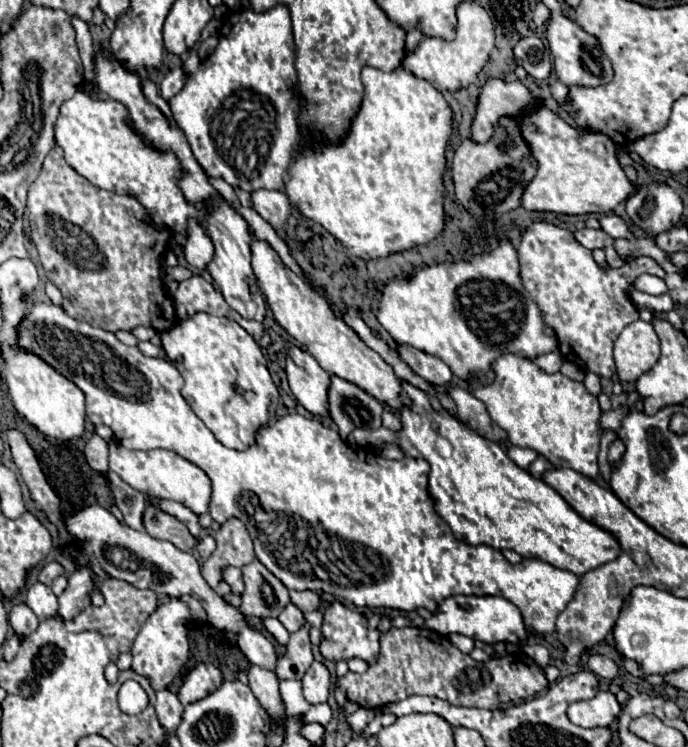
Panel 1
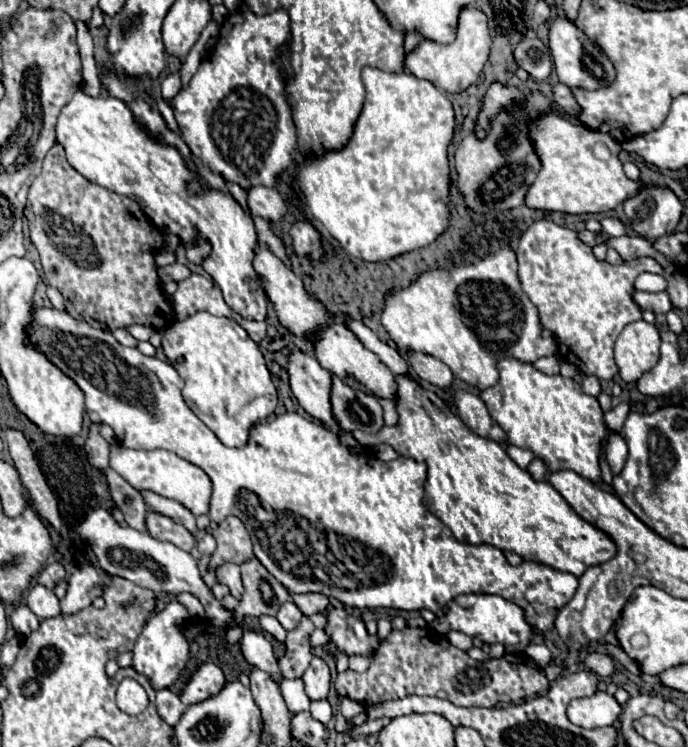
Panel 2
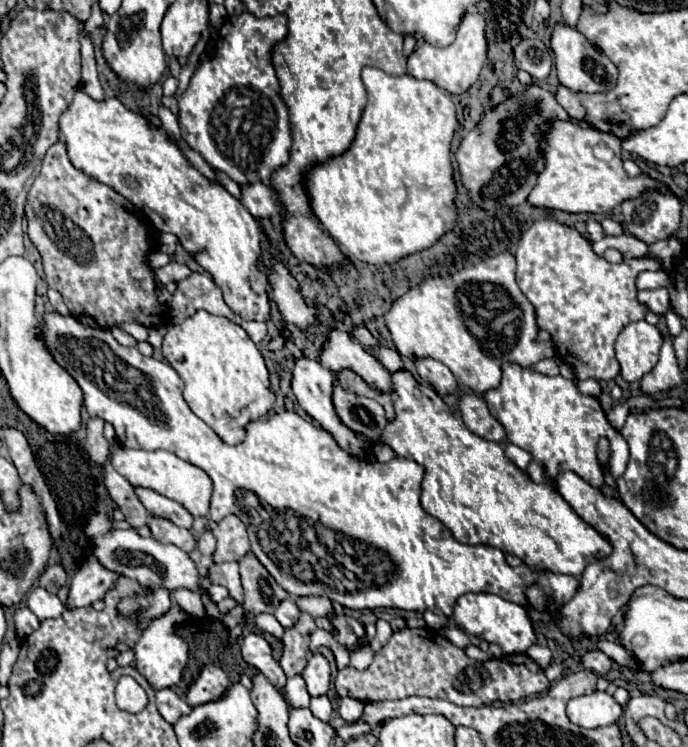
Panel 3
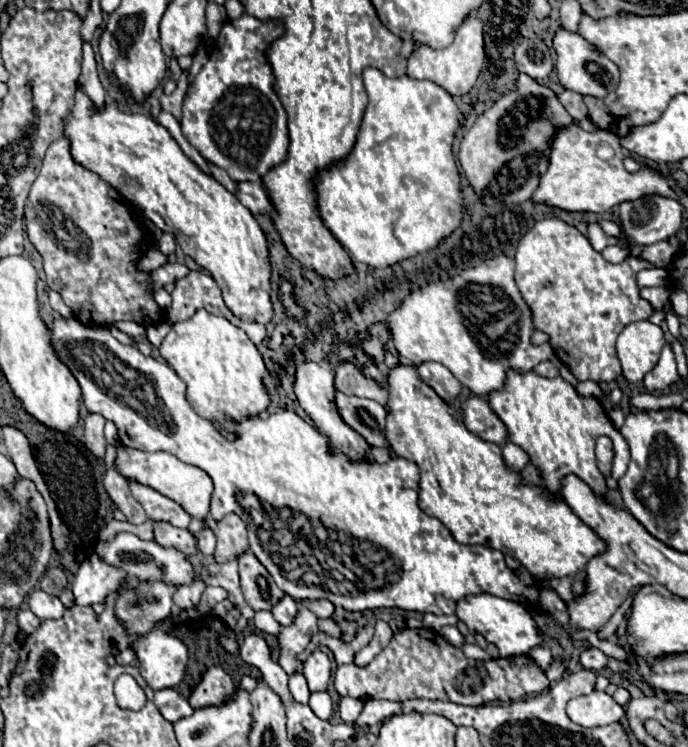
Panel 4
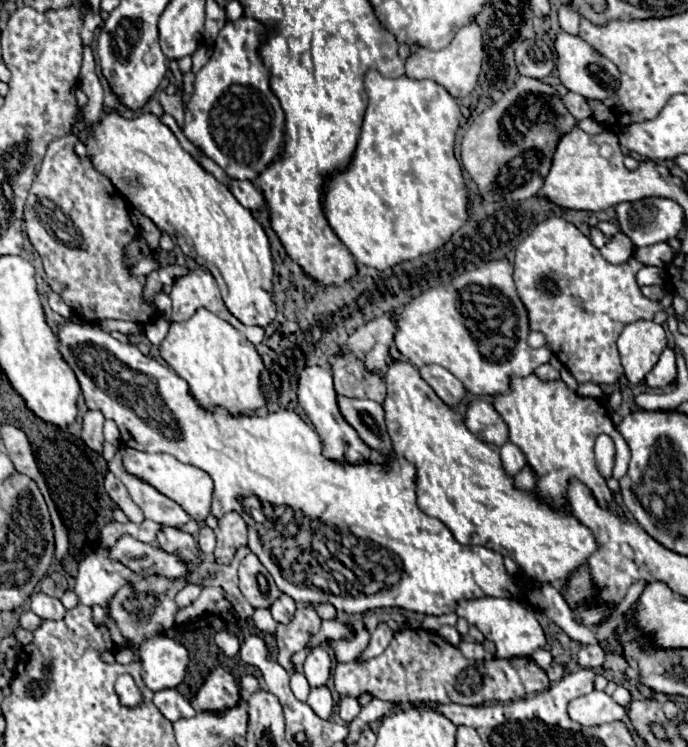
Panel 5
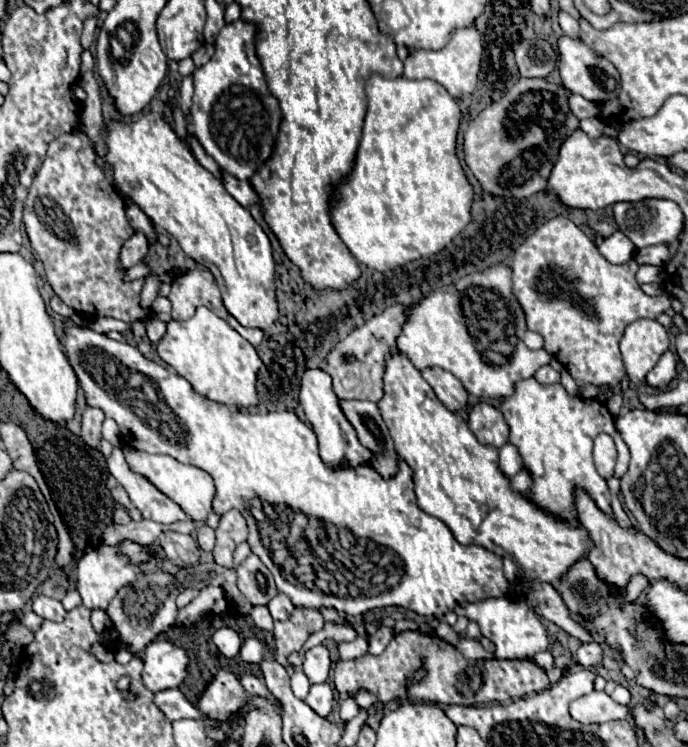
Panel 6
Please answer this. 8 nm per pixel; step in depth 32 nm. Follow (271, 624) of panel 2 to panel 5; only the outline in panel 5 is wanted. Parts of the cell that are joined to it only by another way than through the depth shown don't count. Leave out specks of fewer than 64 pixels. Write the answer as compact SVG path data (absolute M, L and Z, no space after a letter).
M260 608L260 610L254 610L254 624L256 624L256 628L258 630L264 630L264 632L270 632L270 634L274 634L276 632L276 620L272 620L272 614L270 614L270 610L264 610L264 608Z

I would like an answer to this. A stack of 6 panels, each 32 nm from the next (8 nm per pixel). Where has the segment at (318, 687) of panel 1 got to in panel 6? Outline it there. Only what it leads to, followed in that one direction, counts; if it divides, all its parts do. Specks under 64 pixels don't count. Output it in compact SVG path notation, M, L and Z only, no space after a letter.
M314 646L306 652L304 658L304 674L308 676L310 684L322 684L330 672L330 654L324 646Z

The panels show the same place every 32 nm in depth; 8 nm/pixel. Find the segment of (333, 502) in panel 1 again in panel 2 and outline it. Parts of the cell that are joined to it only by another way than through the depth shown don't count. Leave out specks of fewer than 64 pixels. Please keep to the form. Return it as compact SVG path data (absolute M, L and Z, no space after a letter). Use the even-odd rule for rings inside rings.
M48 306L34 308L32 324L28 324L28 342L38 352L44 352L56 368L80 386L86 396L86 412L90 420L94 424L108 424L122 446L134 450L164 448L200 466L214 484L210 518L214 522L222 522L228 516L240 518L250 532L256 558L286 586L288 592L318 592L354 608L428 608L430 612L458 594L496 594L522 606L528 624L542 632L554 628L556 612L560 612L576 592L578 578L570 572L560 572L530 560L510 566L502 550L494 546L472 546L454 540L450 528L424 504L424 484L428 474L424 462L404 456L384 462L372 452L352 452L342 446L334 430L316 420L306 420L296 412L256 424L244 448L226 448L184 402L180 394L182 378L170 362L148 358L138 348L122 346L112 332L94 330L88 322L78 322L70 314ZM240 490L254 492L260 498L260 504L270 506L274 512L288 512L304 520L282 522L278 542L272 540L268 548L264 548L254 530L254 520L244 516L238 508Z

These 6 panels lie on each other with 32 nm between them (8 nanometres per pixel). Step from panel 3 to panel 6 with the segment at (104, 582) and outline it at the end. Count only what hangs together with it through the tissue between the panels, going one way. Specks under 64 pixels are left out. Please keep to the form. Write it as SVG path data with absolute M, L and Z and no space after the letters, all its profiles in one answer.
M100 546L100 548L96 548L96 550L92 550L92 552L88 552L88 554L84 554L80 558L80 562L78 562L78 574L76 574L76 578L78 578L76 590L82 596L82 604L86 608L90 608L90 610L106 610L108 602L114 598L114 594L122 586L132 584L138 572L154 570L156 564L158 564L158 560L152 560L150 564L144 564L144 566L136 568L136 566L130 566L130 562L124 556L116 554L116 546Z

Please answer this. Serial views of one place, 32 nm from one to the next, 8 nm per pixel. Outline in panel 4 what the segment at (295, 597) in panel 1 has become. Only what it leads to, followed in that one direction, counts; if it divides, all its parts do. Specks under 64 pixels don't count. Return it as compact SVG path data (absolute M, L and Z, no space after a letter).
M300 600L298 604L314 612L318 618L330 618L334 614L334 604L330 600Z

